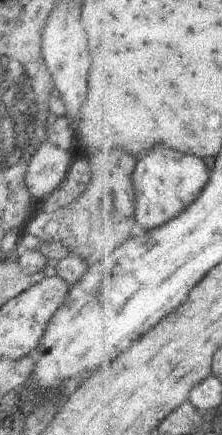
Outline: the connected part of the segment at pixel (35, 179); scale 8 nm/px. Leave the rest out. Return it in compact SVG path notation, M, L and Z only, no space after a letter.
M46 140L30 156L24 182L35 199L52 194L62 184L75 153L62 150Z

